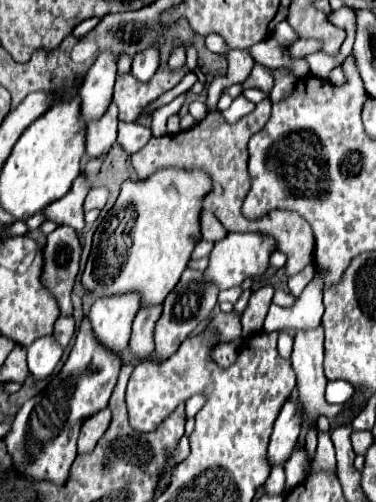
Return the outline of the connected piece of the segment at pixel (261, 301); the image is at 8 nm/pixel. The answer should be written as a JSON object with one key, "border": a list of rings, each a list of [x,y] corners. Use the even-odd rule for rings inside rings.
{"border":[[[270,285],[254,291],[248,301],[248,306],[242,314],[242,338],[248,338],[262,331],[270,299],[273,298],[274,288]]]}

